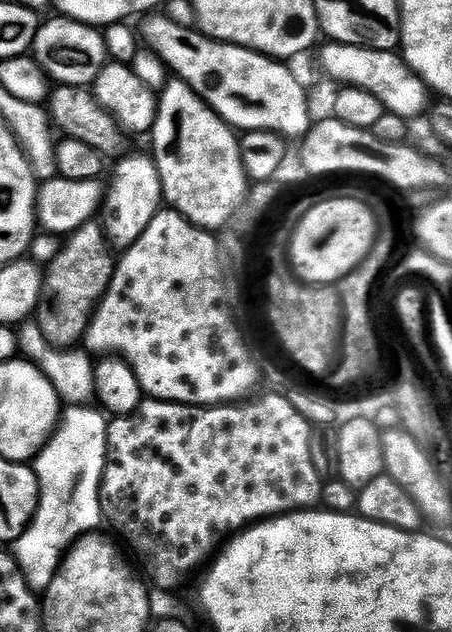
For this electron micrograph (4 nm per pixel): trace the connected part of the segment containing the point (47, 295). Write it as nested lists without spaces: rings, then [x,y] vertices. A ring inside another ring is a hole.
[[[98,222],[86,223],[81,229],[77,229],[72,235],[66,236],[65,242],[60,246],[57,257],[52,263],[46,264],[43,276],[43,297],[37,308],[37,322],[41,333],[60,349],[71,349],[75,343],[84,338],[87,326],[91,324],[91,316],[95,314],[95,308],[102,301],[107,291],[109,281],[115,272],[117,262],[116,256],[111,256],[112,248],[109,246],[108,238],[102,226]]]

